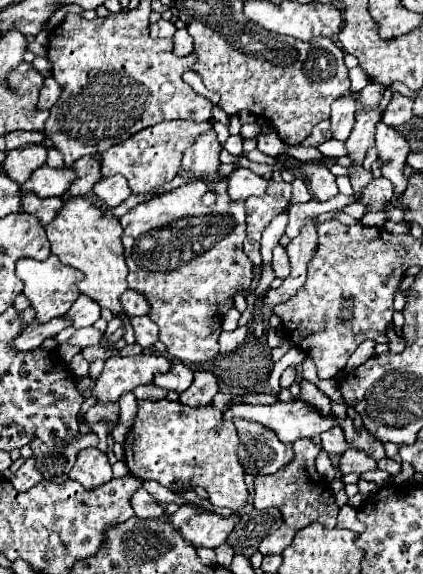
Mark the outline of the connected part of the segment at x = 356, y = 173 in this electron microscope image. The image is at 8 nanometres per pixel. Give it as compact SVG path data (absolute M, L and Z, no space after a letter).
M347 156L342 157L332 157L331 158L336 163L347 167L349 169L349 179L351 179L351 187L355 193L361 193L365 185L369 185L373 181L373 173L367 171L363 165L351 161Z

